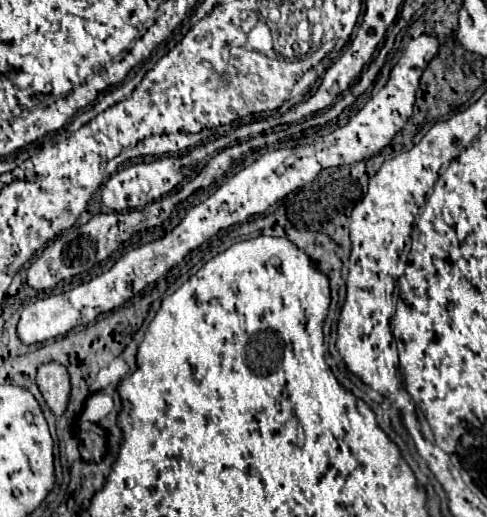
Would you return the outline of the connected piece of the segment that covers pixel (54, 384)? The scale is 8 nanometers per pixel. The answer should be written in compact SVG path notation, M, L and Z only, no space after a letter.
M46 362L46 364L38 366L36 384L38 384L48 408L52 410L52 414L62 416L62 412L66 410L68 392L70 392L68 370L58 362Z

